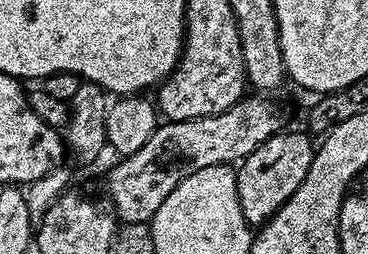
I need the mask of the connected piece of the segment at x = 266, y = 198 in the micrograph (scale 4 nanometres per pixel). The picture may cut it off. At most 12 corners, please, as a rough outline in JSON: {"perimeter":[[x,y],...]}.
{"perimeter":[[273,133],[237,166],[251,227],[304,183],[315,142]]}

